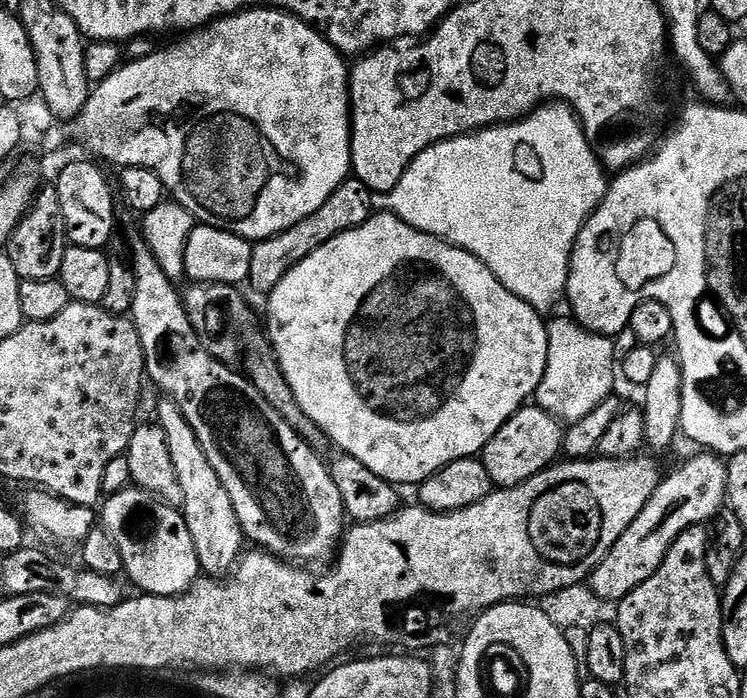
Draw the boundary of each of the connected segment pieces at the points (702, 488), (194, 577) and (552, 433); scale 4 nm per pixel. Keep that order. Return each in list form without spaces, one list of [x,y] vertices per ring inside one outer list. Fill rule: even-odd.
[[[700,454],[693,460],[688,460],[677,472],[661,479],[656,485],[650,502],[630,522],[626,534],[614,542],[612,549],[602,558],[602,562],[592,569],[590,587],[600,599],[619,602],[626,598],[666,558],[672,543],[688,528],[703,525],[712,515],[715,517],[721,511],[728,494],[728,470],[725,461],[716,454]]]
[[[128,486],[125,492],[116,492],[107,500],[108,497],[98,512],[99,527],[101,524],[112,539],[125,574],[140,587],[141,593],[161,595],[160,583],[176,584],[183,576],[188,586],[201,579],[198,550],[194,550],[194,538],[190,538],[190,526],[186,526],[183,511],[170,510],[157,497],[135,486]]]
[[[525,406],[515,412],[502,426],[502,430],[498,430],[498,434],[494,434],[494,438],[490,438],[490,442],[484,447],[482,459],[486,474],[490,474],[497,489],[518,486],[552,467],[561,455],[563,442],[561,421],[549,412],[542,411],[539,406]]]

